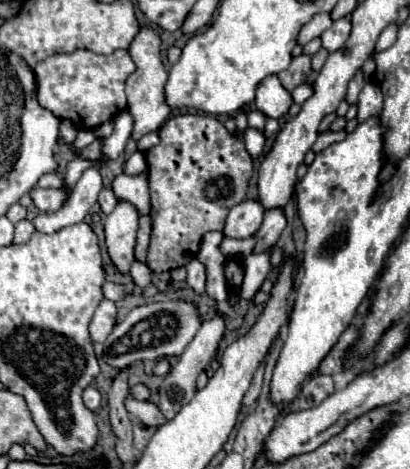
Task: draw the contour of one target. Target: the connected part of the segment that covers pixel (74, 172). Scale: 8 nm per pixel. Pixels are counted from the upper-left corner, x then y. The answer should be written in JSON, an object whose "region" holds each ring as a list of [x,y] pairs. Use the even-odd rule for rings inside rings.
{"region":[[[76,157],[68,163],[68,173],[64,177],[68,189],[72,189],[76,185],[76,181],[82,177],[82,173],[88,169],[88,167],[94,167],[98,161],[90,161],[90,159],[84,159],[84,157]]]}

